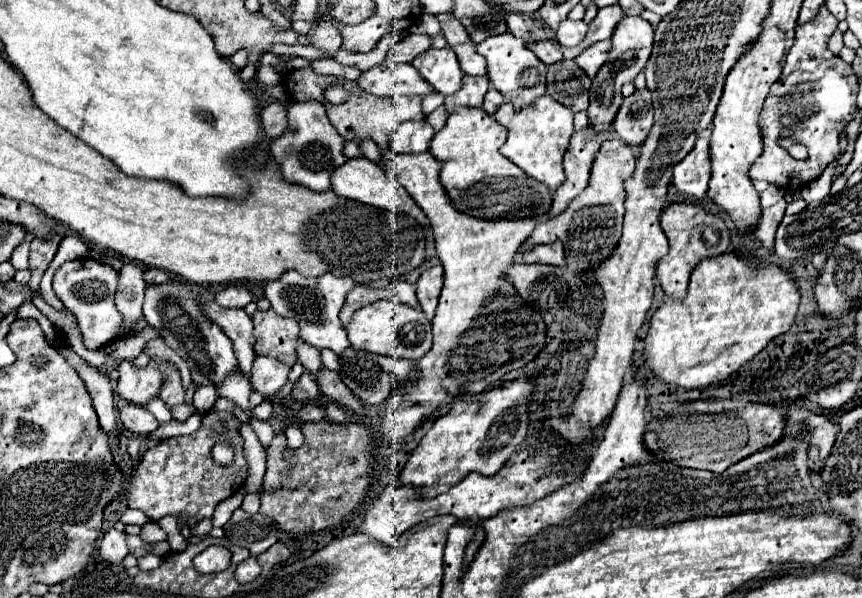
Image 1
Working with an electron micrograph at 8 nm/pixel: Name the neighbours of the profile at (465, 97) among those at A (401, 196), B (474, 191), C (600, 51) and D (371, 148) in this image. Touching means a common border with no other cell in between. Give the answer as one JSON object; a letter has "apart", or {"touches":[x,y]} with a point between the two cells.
{"A":"apart","B":{"touches":[465,107]},"C":"apart","D":"apart"}

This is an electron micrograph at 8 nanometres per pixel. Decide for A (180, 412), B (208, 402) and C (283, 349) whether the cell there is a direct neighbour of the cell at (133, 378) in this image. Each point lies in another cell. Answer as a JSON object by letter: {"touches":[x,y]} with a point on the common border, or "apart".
{"A":"apart","B":"apart","C":"apart"}

